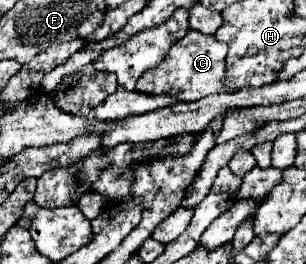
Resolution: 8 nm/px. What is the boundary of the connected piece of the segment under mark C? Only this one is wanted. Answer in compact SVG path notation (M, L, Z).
M189 31L185 39L177 41L163 63L155 67L153 71L145 71L141 79L137 81L135 91L145 95L173 95L181 103L199 101L211 93L233 93L237 89L225 87L225 57L227 57L227 45L221 41L215 41L211 35L203 35L199 31Z

